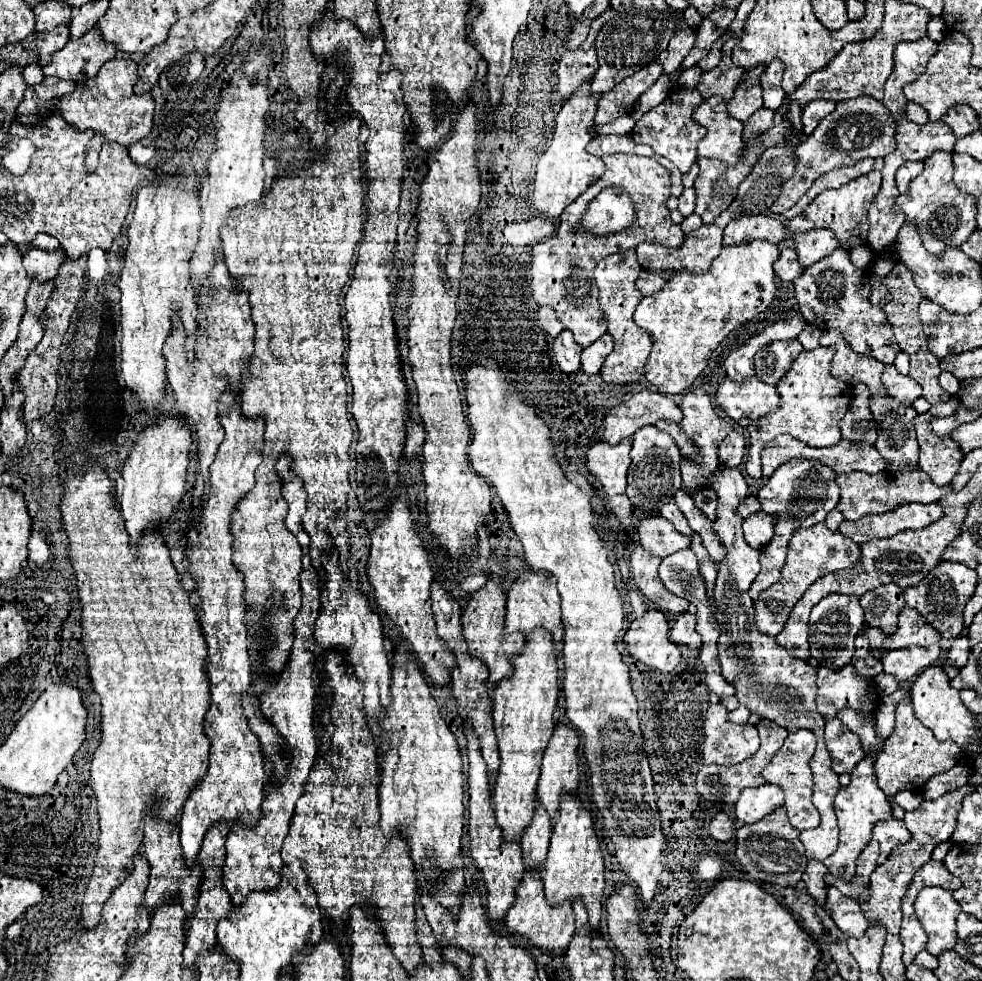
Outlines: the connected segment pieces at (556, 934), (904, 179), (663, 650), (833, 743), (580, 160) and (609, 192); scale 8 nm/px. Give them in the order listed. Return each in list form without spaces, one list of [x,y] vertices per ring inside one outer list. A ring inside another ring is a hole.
[[[526,869],[520,885],[516,887],[516,901],[506,913],[506,925],[510,933],[532,941],[534,945],[546,949],[550,955],[562,955],[574,935],[574,911],[572,905],[556,905],[556,907],[546,905],[546,897],[542,889],[542,871]]]
[[[912,161],[904,163],[904,165],[896,171],[896,185],[898,185],[898,191],[900,191],[900,193],[906,193],[910,181],[912,181],[918,173],[922,173],[922,163],[912,163]]]
[[[656,609],[632,621],[624,645],[634,659],[662,673],[670,673],[680,663],[680,649],[668,637],[668,621]]]
[[[838,717],[830,719],[826,723],[826,733],[824,733],[826,747],[832,755],[832,769],[840,773],[850,773],[858,761],[864,757],[862,741],[858,741],[858,735],[852,733],[850,729],[844,729],[842,721]]]
[[[590,83],[582,85],[582,89],[576,89],[562,105],[560,113],[554,121],[554,137],[550,141],[550,147],[546,149],[544,157],[540,157],[538,173],[536,173],[536,185],[534,185],[534,207],[548,219],[558,219],[566,205],[570,205],[578,195],[582,195],[590,181],[594,177],[600,177],[604,173],[604,161],[600,157],[588,155],[586,145],[590,143],[592,135],[590,129],[594,125],[596,105],[600,95],[590,91]]]
[[[606,187],[592,200],[587,212],[578,223],[576,231],[600,235],[612,235],[635,221],[636,214],[630,196],[618,187]]]

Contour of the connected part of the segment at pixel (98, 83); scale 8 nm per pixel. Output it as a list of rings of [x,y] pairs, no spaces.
[[[112,59],[102,65],[96,77],[76,85],[76,91],[62,96],[60,113],[78,131],[98,131],[106,141],[116,141],[124,147],[144,139],[152,129],[154,119],[154,101],[150,93],[136,95],[136,61],[132,59]]]

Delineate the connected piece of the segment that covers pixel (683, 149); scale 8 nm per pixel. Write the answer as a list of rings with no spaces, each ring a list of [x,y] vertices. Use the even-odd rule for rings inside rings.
[[[680,85],[668,93],[668,97],[654,109],[650,109],[634,127],[632,137],[638,143],[650,145],[654,149],[654,153],[670,159],[680,171],[688,171],[694,163],[696,163],[696,147],[698,141],[704,137],[706,129],[702,129],[700,125],[696,125],[696,121],[692,119],[692,111],[694,107],[702,101],[698,89],[682,89]]]

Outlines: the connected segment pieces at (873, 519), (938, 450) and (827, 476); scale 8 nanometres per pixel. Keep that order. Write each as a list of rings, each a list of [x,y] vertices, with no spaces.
[[[908,503],[884,515],[866,515],[858,521],[844,521],[840,525],[840,533],[864,545],[872,539],[888,539],[902,531],[924,529],[940,517],[944,517],[940,503]]]
[[[952,397],[950,401],[946,401],[942,405],[932,405],[930,413],[916,415],[916,419],[914,419],[916,439],[918,439],[918,447],[920,447],[918,465],[922,471],[926,471],[932,477],[932,481],[936,485],[950,485],[952,477],[960,469],[964,453],[962,453],[960,445],[956,445],[956,441],[952,441],[948,435],[938,437],[930,429],[930,421],[934,417],[948,417],[950,413],[954,413],[954,409],[958,409],[958,405],[960,405],[958,397]]]
[[[792,459],[786,465],[778,467],[776,473],[766,481],[766,485],[758,491],[758,501],[760,501],[764,513],[776,517],[776,523],[774,523],[772,541],[760,551],[762,571],[750,589],[750,597],[754,601],[760,595],[760,591],[768,589],[770,585],[774,585],[780,579],[780,571],[784,567],[788,543],[790,543],[790,537],[794,535],[794,529],[822,523],[826,519],[826,515],[838,505],[838,497],[840,497],[840,489],[836,485],[836,473],[830,467],[822,465],[820,461]]]

